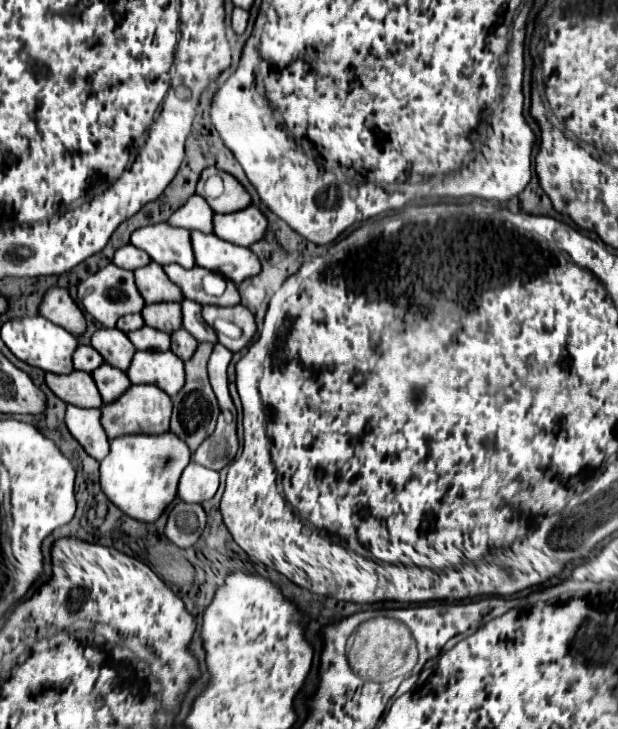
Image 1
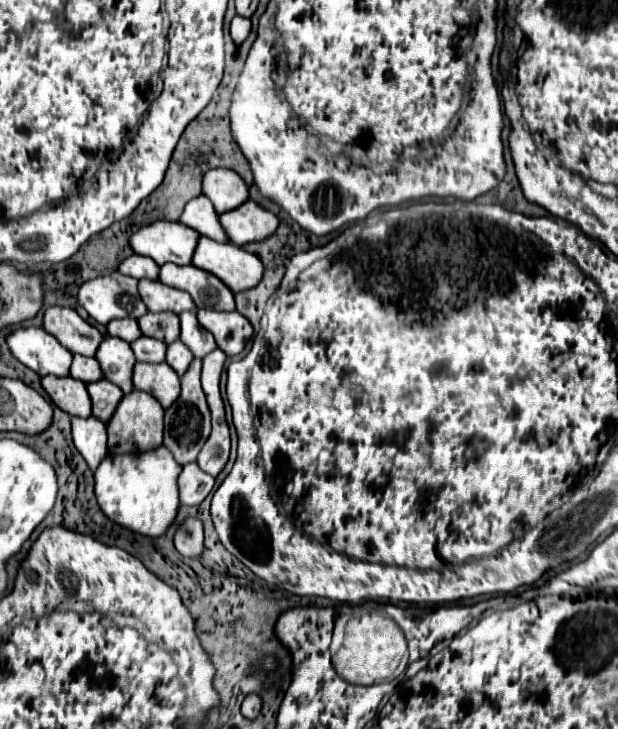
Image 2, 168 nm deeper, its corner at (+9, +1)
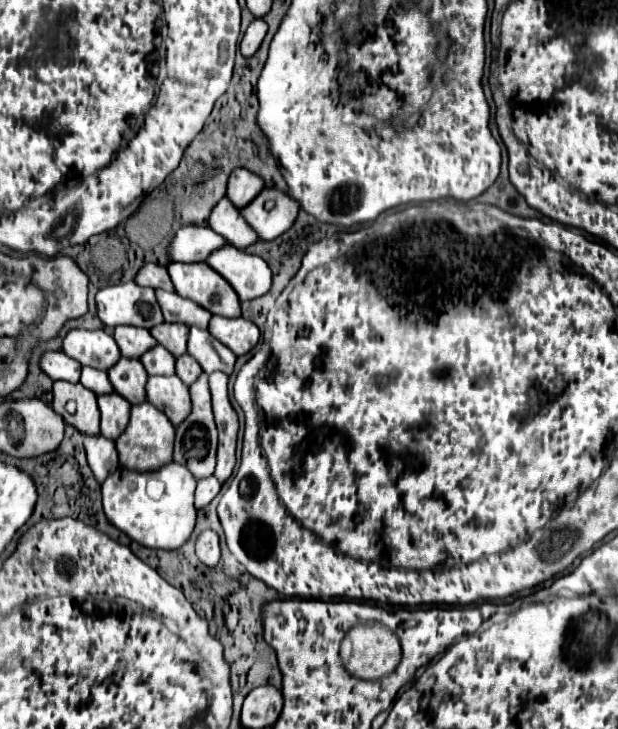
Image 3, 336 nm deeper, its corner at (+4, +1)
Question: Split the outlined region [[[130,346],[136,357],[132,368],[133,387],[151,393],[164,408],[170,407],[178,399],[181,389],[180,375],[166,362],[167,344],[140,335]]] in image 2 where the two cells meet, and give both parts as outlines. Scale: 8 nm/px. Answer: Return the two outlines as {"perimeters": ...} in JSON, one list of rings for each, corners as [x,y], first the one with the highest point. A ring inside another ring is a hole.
{"perimeters":[[[[140,335],[139,338],[132,340],[130,346],[136,357],[136,361],[145,363],[166,362],[167,344],[159,339]]],[[[136,361],[132,368],[132,382],[135,389],[151,393],[164,408],[170,407],[181,392],[180,375],[167,362]]]]}

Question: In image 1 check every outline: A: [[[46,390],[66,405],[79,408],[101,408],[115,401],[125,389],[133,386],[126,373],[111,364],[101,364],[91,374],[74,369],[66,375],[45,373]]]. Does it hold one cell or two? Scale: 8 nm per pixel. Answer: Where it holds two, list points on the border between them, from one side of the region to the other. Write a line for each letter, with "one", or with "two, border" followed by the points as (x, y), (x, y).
A: two, border (91, 374), (97, 389), (103, 404)

